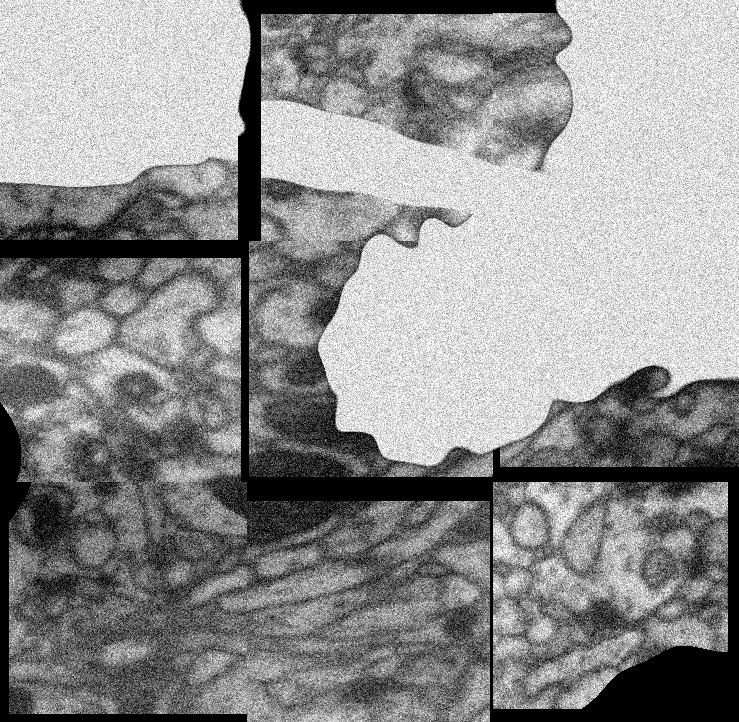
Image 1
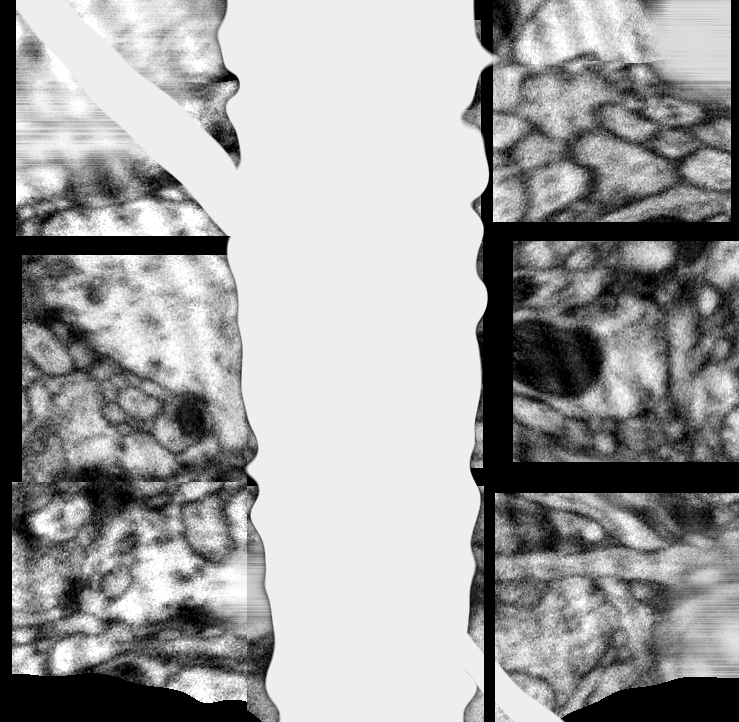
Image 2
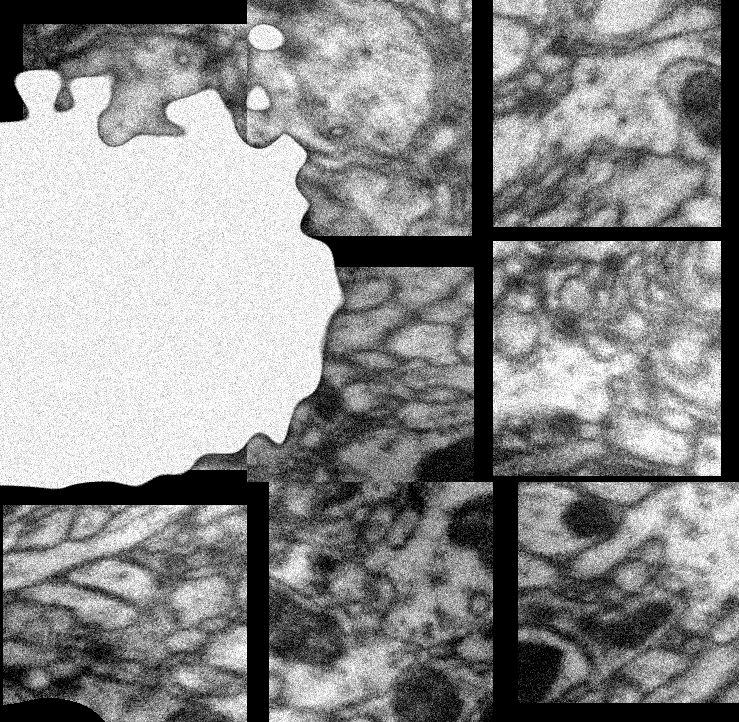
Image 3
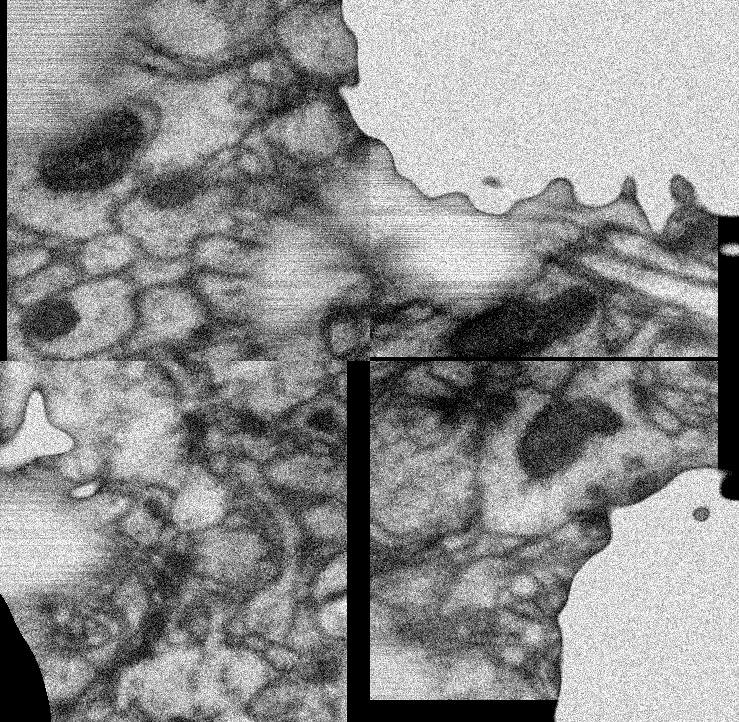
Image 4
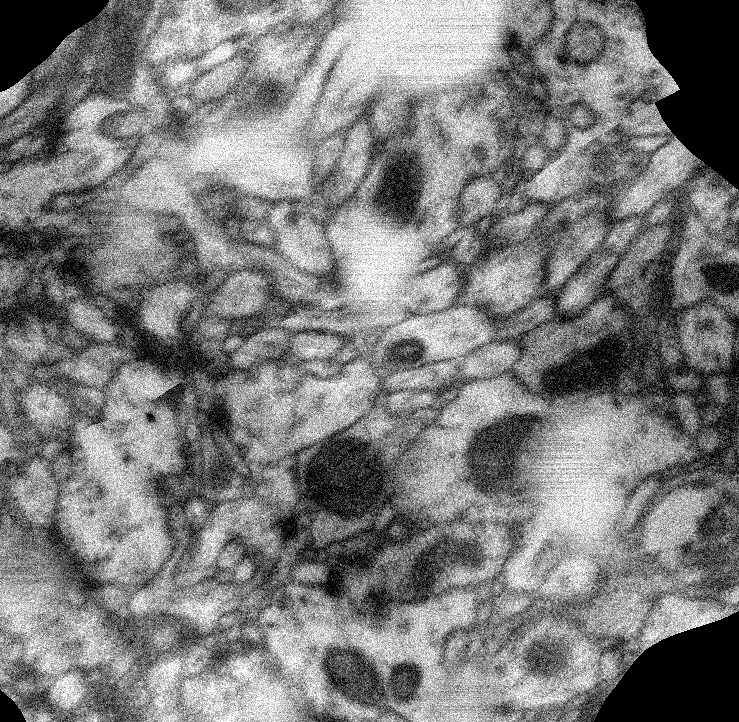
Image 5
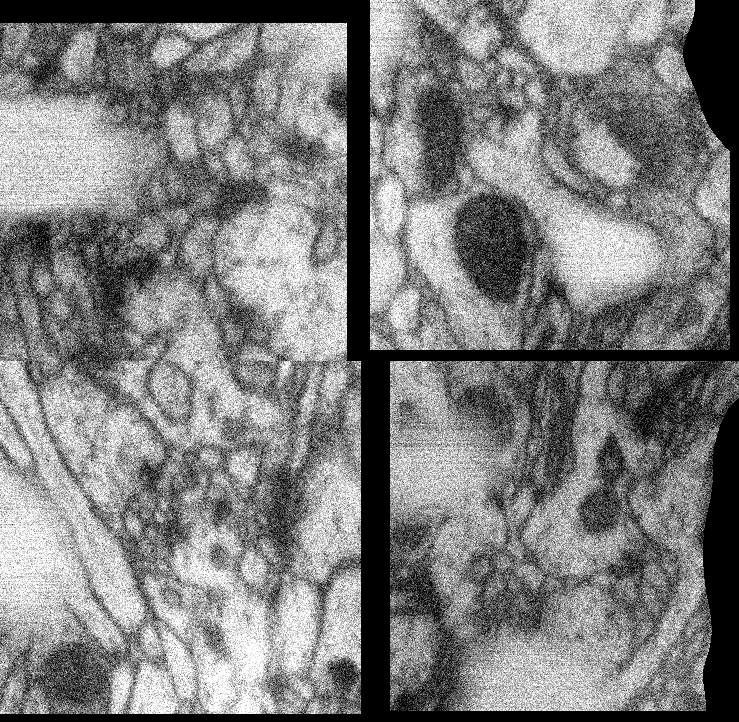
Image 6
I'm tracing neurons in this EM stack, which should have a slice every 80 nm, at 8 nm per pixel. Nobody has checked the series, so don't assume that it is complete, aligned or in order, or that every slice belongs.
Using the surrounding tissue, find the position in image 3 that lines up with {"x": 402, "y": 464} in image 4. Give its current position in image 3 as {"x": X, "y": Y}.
{"x": 378, "y": 62}

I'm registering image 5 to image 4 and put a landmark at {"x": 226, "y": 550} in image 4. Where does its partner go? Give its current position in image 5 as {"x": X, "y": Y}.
{"x": 136, "y": 260}

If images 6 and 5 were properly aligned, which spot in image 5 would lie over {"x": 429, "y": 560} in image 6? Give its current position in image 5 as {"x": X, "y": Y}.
{"x": 212, "y": 512}

